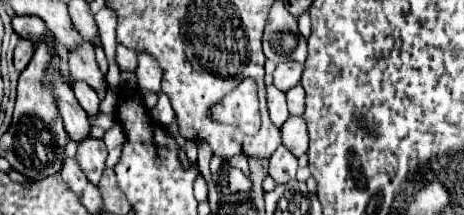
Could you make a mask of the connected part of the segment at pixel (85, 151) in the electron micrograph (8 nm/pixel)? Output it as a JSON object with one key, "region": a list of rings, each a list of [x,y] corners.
{"region":[[[84,139],[78,143],[78,153],[76,153],[76,161],[80,165],[80,169],[84,171],[84,175],[88,177],[90,183],[98,185],[102,171],[106,169],[106,145],[100,139]]]}

